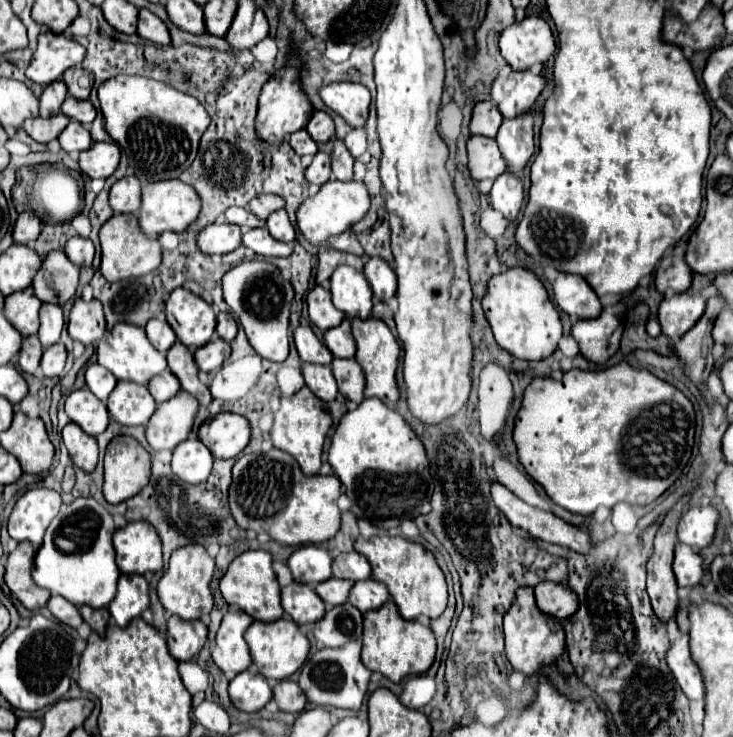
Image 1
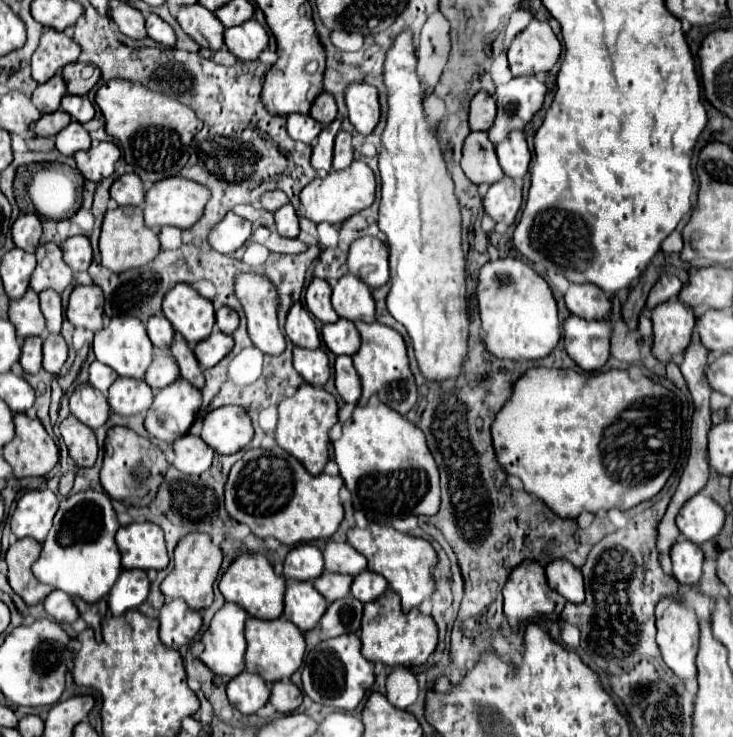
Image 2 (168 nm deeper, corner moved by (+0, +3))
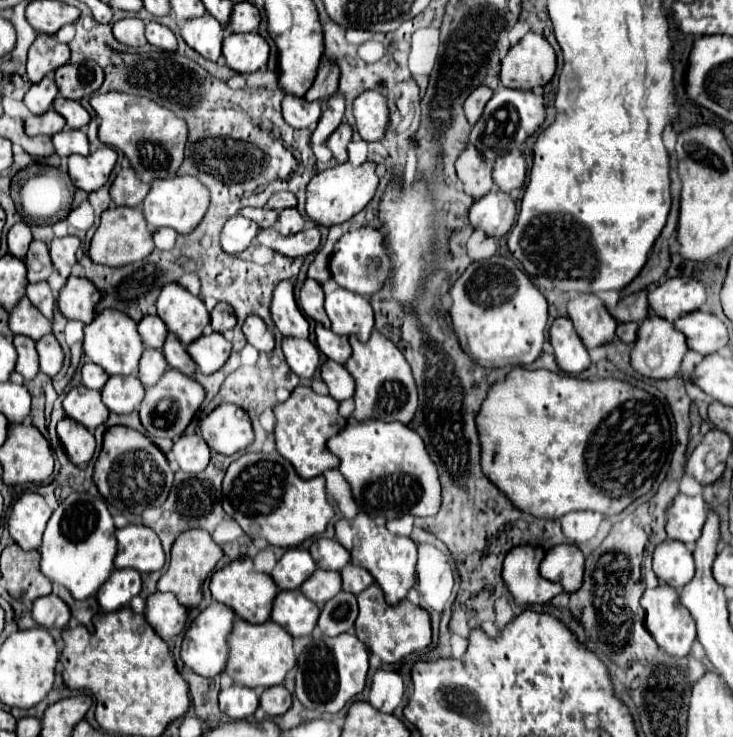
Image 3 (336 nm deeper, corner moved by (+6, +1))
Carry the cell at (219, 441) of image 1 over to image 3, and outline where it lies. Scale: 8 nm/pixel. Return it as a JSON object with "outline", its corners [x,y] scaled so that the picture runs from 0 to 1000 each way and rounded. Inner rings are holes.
{"outline":[[[302,547],[293,552],[274,571],[274,588],[285,609],[302,617],[329,615],[348,598],[337,558],[318,547]]]}

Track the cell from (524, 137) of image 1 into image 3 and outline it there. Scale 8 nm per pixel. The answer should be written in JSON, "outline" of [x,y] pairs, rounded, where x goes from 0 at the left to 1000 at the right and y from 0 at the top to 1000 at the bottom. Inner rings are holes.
{"outline":[[[694,208],[689,213],[681,213],[673,227],[673,246],[681,259],[700,265],[700,259],[708,259],[716,251],[716,216],[708,208]]]}

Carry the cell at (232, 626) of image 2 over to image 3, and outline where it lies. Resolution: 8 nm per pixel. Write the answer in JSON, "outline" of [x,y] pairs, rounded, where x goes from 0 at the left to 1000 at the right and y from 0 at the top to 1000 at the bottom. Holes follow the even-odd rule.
{"outline":[[[288,815],[288,821],[282,826],[277,826],[263,840],[258,853],[252,856],[250,875],[247,875],[250,900],[255,905],[261,905],[269,916],[277,916],[277,919],[293,919],[296,913],[302,913],[307,905],[307,897],[310,897],[310,862],[318,851],[318,843],[321,843],[321,832],[312,824],[307,824],[296,815]]]}

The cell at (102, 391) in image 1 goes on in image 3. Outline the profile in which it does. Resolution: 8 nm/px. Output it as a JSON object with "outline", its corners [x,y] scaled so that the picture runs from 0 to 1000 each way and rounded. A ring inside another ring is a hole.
{"outline":[[[116,493],[111,503],[113,503],[113,522],[121,525],[121,528],[132,528],[135,531],[135,528],[141,528],[141,522],[149,514],[149,509],[130,493]]]}

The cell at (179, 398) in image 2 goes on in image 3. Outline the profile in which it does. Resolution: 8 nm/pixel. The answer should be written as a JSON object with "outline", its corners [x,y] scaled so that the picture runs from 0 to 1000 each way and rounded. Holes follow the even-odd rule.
{"outline":[[[231,498],[211,522],[198,528],[198,539],[190,552],[192,574],[201,582],[201,588],[209,593],[231,593],[231,596],[244,593],[261,574],[277,541],[280,541],[280,528],[269,514],[250,509],[247,503],[239,503]]]}

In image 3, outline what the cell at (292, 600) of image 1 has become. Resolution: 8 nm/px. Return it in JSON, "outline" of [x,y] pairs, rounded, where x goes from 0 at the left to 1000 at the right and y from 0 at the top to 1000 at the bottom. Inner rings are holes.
{"outline":[[[381,802],[372,815],[370,840],[400,864],[416,864],[432,848],[435,824],[411,802]]]}

